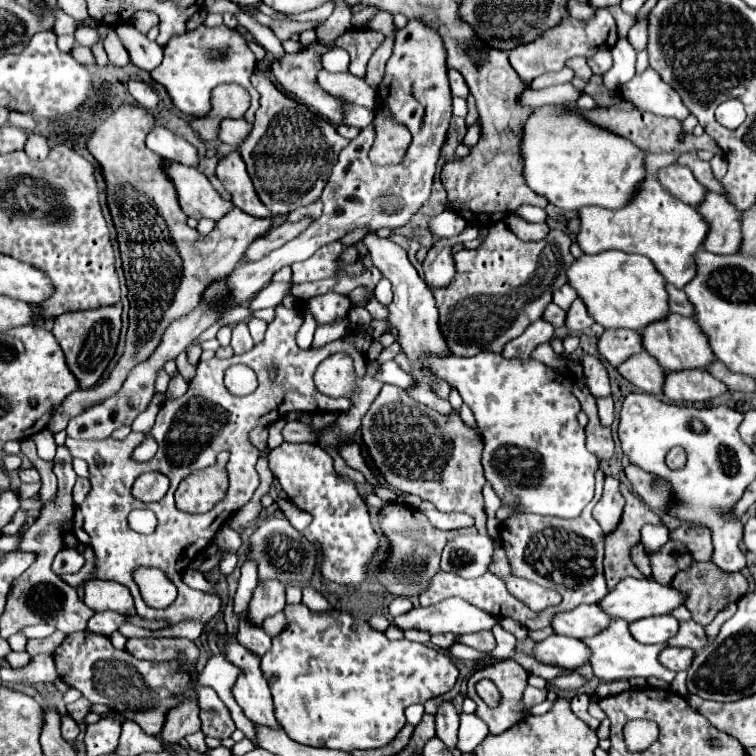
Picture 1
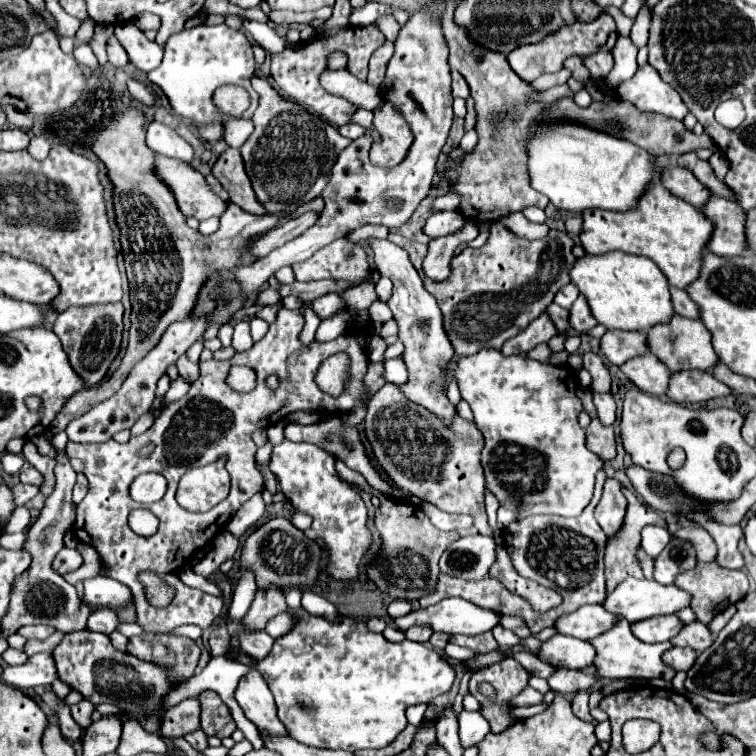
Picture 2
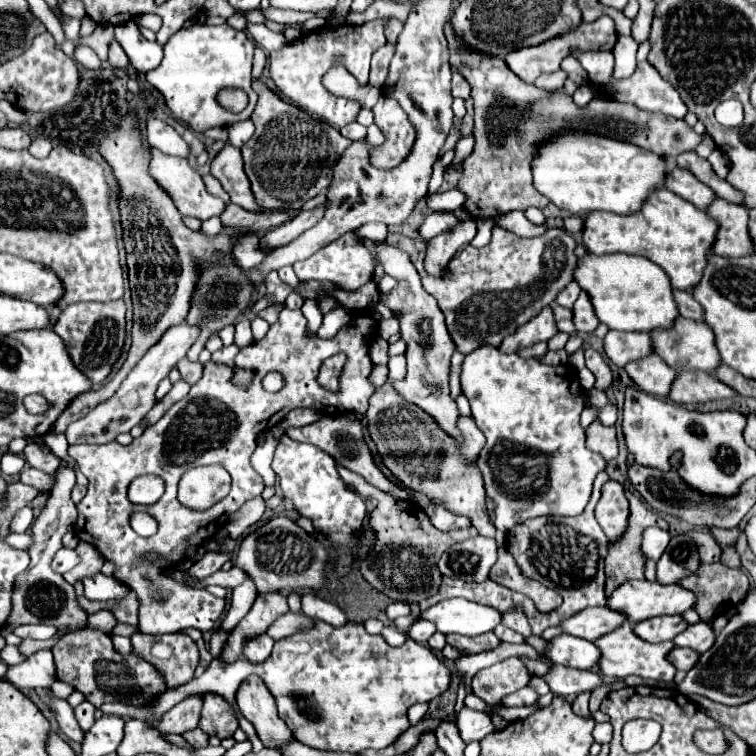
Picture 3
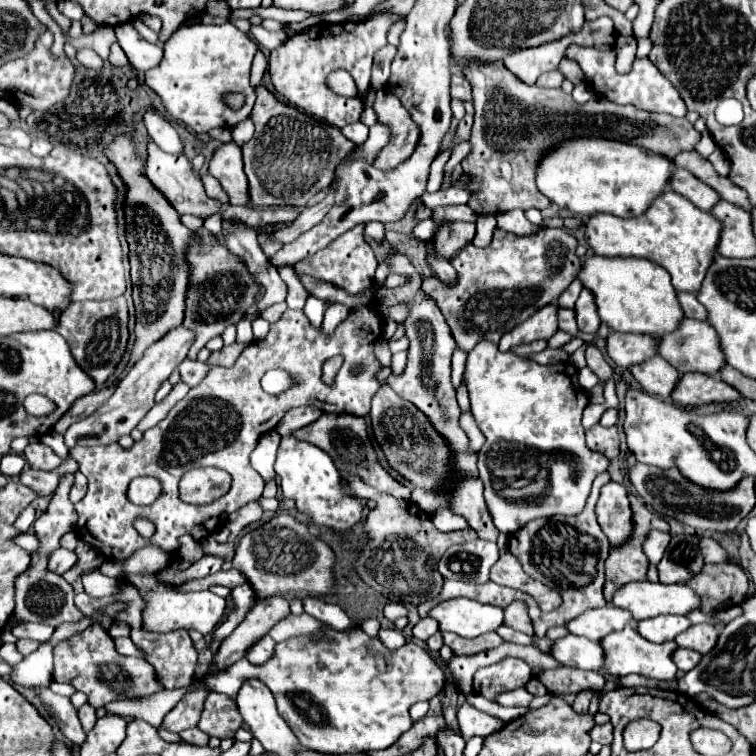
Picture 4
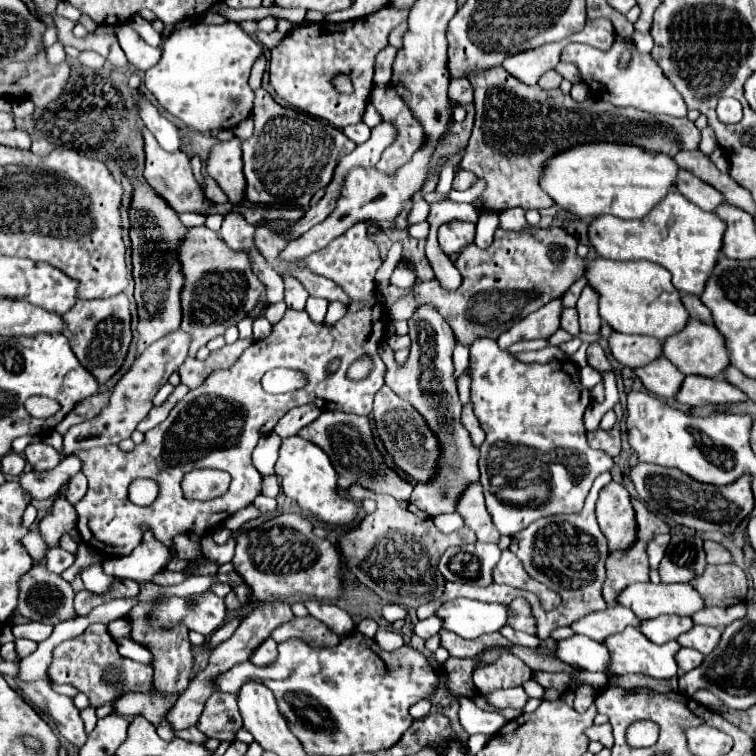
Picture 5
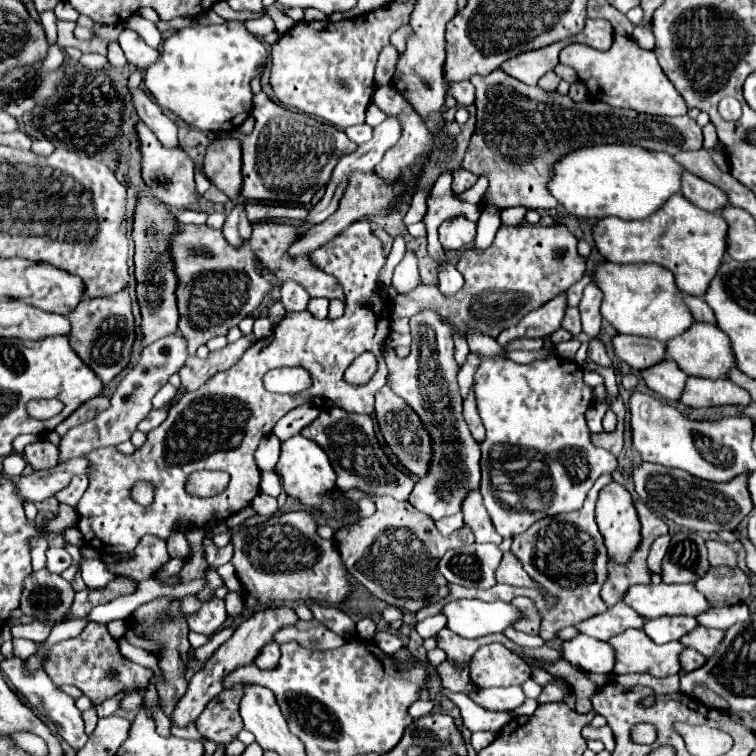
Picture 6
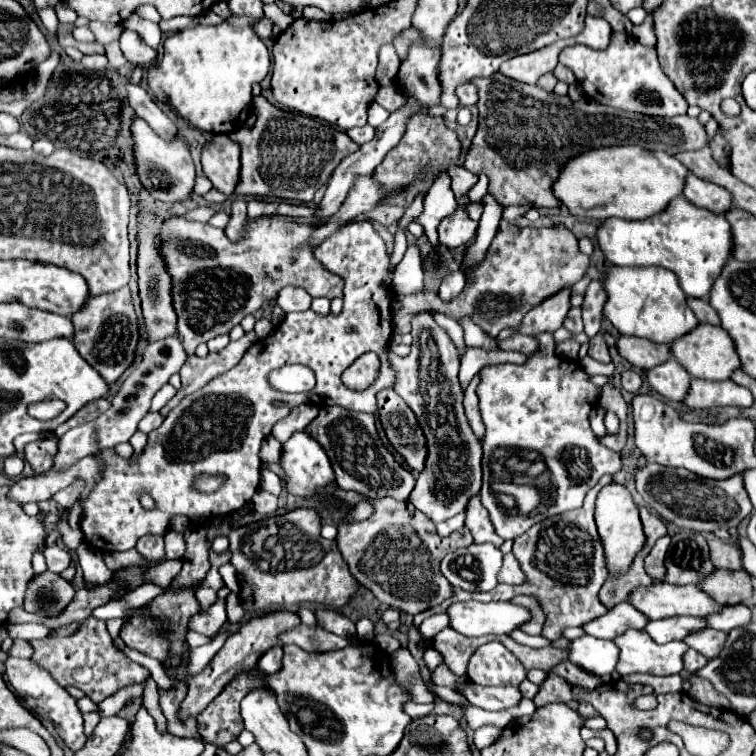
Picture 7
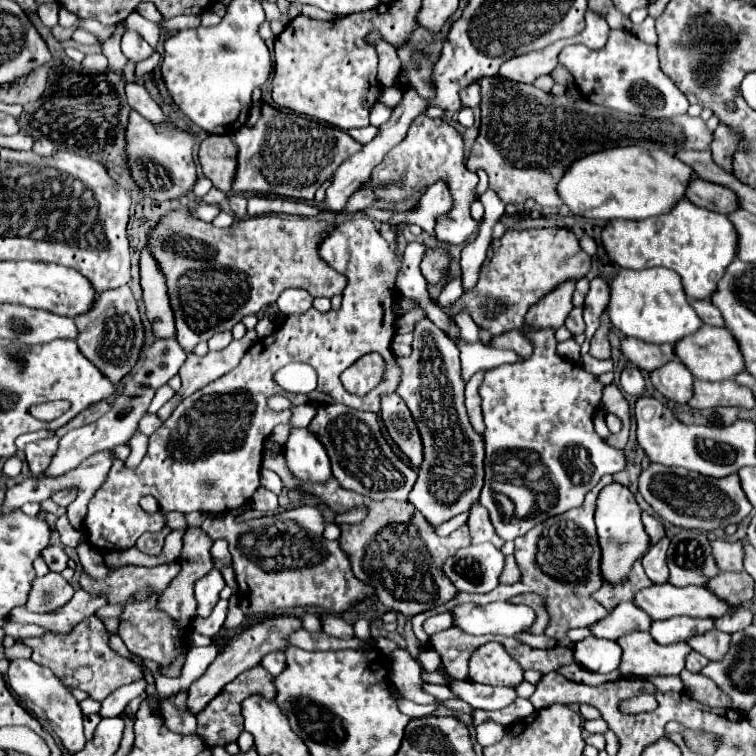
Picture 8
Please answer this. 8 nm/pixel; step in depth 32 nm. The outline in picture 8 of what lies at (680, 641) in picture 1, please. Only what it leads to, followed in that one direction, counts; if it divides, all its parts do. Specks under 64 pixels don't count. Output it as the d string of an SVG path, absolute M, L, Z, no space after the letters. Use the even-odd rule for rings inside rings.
M708 632L706 636L696 636L688 640L690 648L694 648L698 654L706 656L708 660L722 660L724 654L730 648L730 634L724 632Z

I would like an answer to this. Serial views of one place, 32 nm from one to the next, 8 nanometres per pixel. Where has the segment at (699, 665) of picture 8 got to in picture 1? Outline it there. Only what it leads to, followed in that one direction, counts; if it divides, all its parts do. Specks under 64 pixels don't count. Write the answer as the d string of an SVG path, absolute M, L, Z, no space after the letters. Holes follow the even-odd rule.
M666 648L660 656L662 664L674 672L680 672L680 670L688 670L692 660L694 660L696 652L690 650L690 648Z

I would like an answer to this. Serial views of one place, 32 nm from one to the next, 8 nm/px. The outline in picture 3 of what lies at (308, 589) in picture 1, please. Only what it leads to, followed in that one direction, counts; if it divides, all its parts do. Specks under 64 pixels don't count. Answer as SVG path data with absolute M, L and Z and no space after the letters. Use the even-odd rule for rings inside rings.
M306 594L302 596L302 612L316 618L316 620L322 620L322 622L328 622L332 626L344 626L348 622L346 614L332 602L326 602L314 594Z

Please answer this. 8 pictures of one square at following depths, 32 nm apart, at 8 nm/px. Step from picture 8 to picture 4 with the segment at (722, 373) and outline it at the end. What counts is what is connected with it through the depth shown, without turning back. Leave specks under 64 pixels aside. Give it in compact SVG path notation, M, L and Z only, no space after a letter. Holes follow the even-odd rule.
M684 320L682 328L678 328L678 332L672 332L670 336L664 336L658 344L658 354L668 360L670 364L674 364L674 368L678 368L678 372L688 374L688 372L700 372L700 374L708 374L714 376L724 364L724 352L720 348L720 338L716 334L716 330L708 324L708 322L698 322L698 320Z

